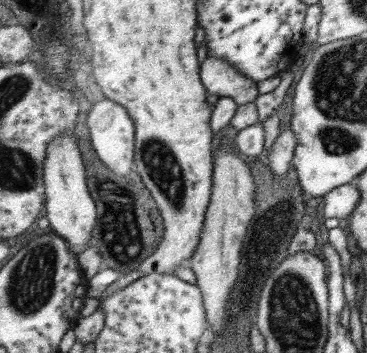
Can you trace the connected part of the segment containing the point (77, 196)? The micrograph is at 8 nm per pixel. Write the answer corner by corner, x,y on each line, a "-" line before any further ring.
72,133
60,134
48,148
48,158
44,162
44,187
47,188
46,217
54,233
68,242
72,252
80,256
88,250
92,232
96,226
96,202
88,192
86,168
78,148
77,137

